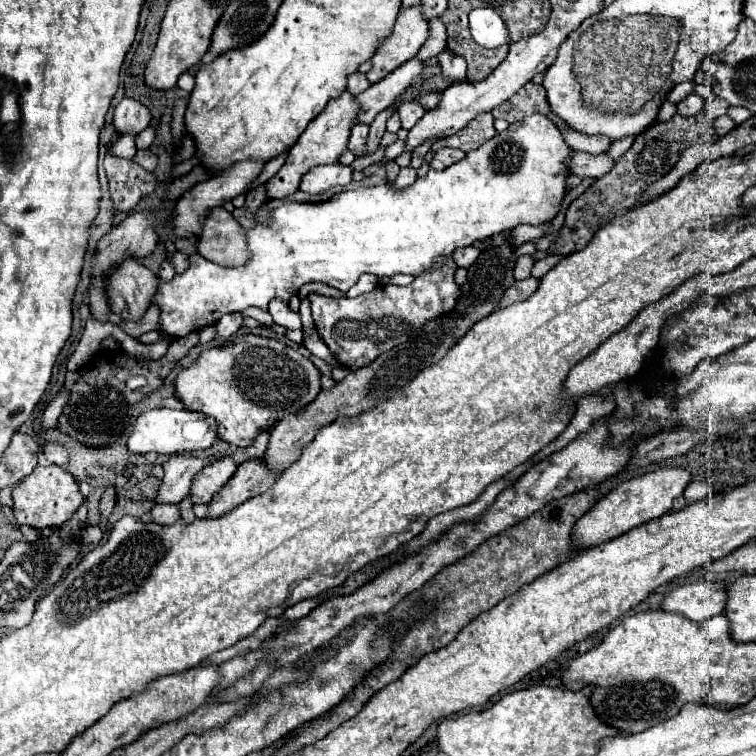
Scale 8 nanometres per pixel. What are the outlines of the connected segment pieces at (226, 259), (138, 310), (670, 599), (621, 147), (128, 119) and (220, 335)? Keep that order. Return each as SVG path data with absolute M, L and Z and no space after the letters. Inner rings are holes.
M224 207L212 209L206 217L204 233L198 239L198 253L218 265L242 267L250 259L246 231Z
M126 259L108 277L106 293L112 313L118 313L126 321L140 321L150 307L156 289L158 277L134 259Z
M698 581L676 587L662 601L662 611L682 613L692 621L706 621L714 615L724 613L726 599L726 587L716 585L712 581Z
M630 135L630 137L624 137L624 139L614 141L608 153L610 153L614 159L618 159L622 153L626 153L626 149L628 149L628 147L634 143L634 139L636 139L636 135Z
M124 97L114 111L114 127L120 135L138 135L148 127L148 123L150 111L130 97Z
M228 313L226 317L222 317L218 323L216 323L216 339L230 339L242 325L242 315L240 313Z

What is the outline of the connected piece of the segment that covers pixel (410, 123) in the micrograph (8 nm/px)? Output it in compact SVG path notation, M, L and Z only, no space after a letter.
M404 101L400 107L398 107L398 115L402 119L402 129L412 129L416 125L416 121L424 115L426 111L422 109L422 105L418 101Z

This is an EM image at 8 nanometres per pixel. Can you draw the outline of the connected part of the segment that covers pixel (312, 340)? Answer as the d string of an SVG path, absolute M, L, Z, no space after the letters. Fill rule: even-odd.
M316 329L310 331L310 333L304 333L302 345L304 345L310 353L314 353L316 357L322 357L324 361L328 361L328 363L332 363L332 365L338 365L338 361L336 361L334 357L330 357L330 349L326 349L326 343L322 341L322 337L318 335Z

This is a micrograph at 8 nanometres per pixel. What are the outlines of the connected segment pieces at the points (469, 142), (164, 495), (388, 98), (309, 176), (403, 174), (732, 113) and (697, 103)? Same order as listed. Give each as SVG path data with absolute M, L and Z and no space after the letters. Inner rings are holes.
M482 113L482 117L476 117L466 129L462 129L460 133L454 134L452 137L437 140L431 148L432 153L436 153L442 147L452 147L464 149L466 153L484 145L490 137L494 137L494 117L490 113Z
M174 455L170 457L170 461L166 461L164 467L164 479L162 485L158 489L156 495L156 503L170 503L176 505L180 503L188 491L190 491L190 483L192 477L204 469L206 465L210 465L214 459L196 459L196 457L184 457L184 455Z
M410 59L406 65L398 67L394 73L390 73L390 77L370 85L366 91L356 95L356 101L360 105L360 113L358 113L358 121L356 123L366 123L370 125L374 121L374 117L384 111L386 107L390 107L422 73L424 65L420 59Z
M332 163L332 165L320 165L310 169L300 183L300 191L318 195L328 191L334 185L348 185L352 181L352 167L342 165L342 163Z
M404 167L404 169L400 169L400 173L398 173L396 181L394 181L394 187L396 187L396 189L406 189L406 187L410 187L414 181L416 181L416 171L414 171L412 167Z
M730 107L730 109L726 111L726 115L728 115L736 125L740 125L740 123L744 123L752 113L750 113L748 109L744 109L744 107Z
M692 93L676 105L676 111L678 111L678 115L682 115L682 117L692 117L692 115L696 115L696 113L702 111L702 105L704 105L702 97L696 95L696 93Z

